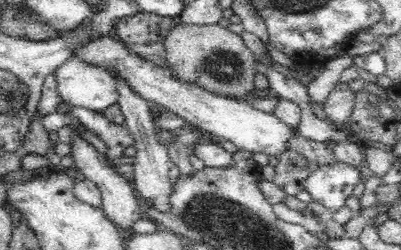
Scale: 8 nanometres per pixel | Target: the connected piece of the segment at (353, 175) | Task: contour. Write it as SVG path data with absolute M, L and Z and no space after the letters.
M336 162L332 166L319 167L313 171L304 184L304 190L312 196L314 202L320 202L336 212L336 208L346 205L346 200L353 194L355 186L362 183L360 175L359 168Z

